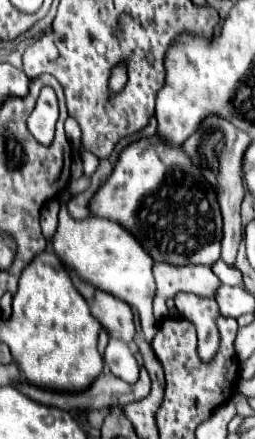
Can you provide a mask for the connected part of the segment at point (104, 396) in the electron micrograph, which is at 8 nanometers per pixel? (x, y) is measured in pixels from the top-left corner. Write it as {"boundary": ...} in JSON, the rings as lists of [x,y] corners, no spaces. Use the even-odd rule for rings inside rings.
{"boundary":[[[145,367],[140,369],[139,381],[135,385],[129,385],[125,381],[115,381],[115,377],[105,371],[97,383],[93,383],[87,391],[81,391],[81,393],[55,393],[55,391],[47,391],[47,389],[39,389],[39,387],[33,387],[29,383],[23,383],[19,387],[21,393],[25,393],[29,399],[37,401],[37,403],[43,403],[43,405],[51,405],[51,407],[59,407],[59,409],[73,409],[73,407],[81,407],[81,409],[111,409],[111,407],[117,407],[117,405],[127,405],[127,403],[133,403],[137,399],[143,399],[145,395],[149,395],[149,387],[151,387],[151,379],[149,379],[149,373]]]}

